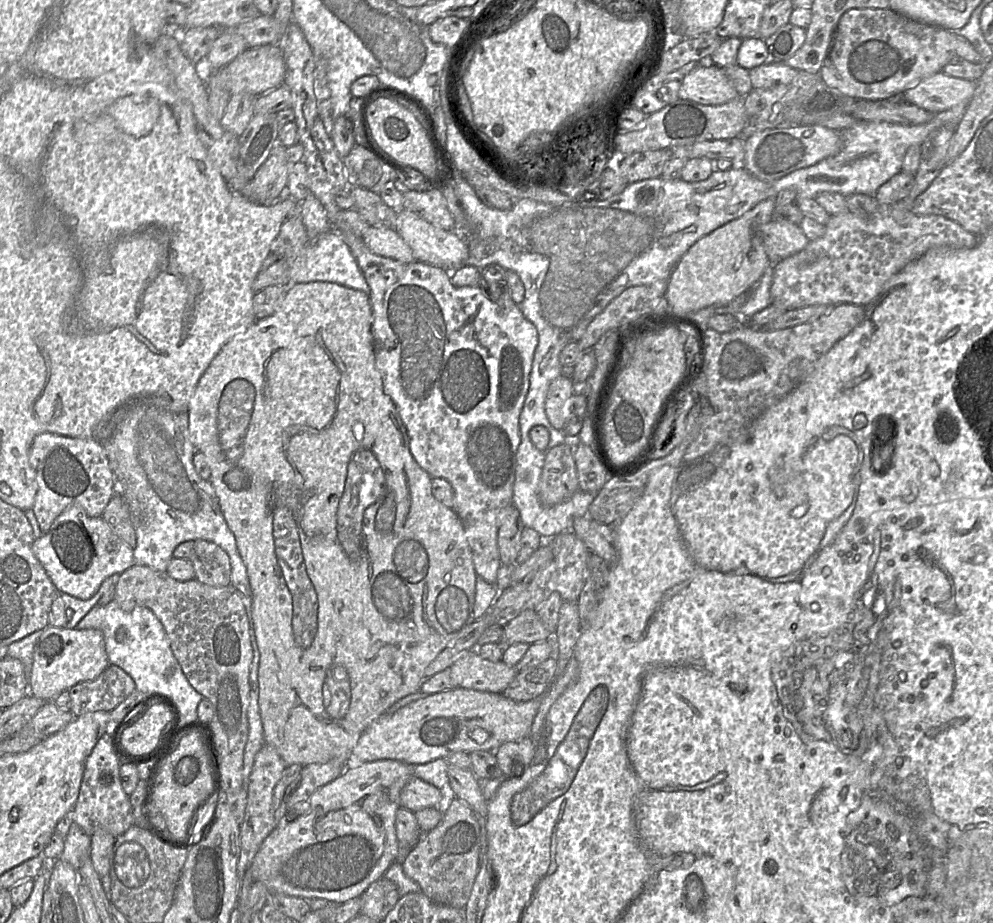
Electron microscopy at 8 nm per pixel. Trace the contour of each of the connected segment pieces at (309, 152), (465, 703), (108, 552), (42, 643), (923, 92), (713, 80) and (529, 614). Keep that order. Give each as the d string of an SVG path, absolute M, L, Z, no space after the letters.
M293 20L287 27L286 35L282 42L282 51L286 66L283 84L291 93L292 109L295 115L294 121L297 124L298 142L304 147L304 156L302 161L305 163L307 168L310 192L323 205L327 213L328 220L331 223L331 230L337 232L348 245L370 289L368 295L373 313L372 334L374 339L375 365L382 379L383 390L396 406L400 418L407 430L410 451L416 462L432 478L439 477L445 479L452 485L455 494L452 509L456 512L463 524L465 535L473 554L477 576L489 583L497 584L503 580L503 574L506 570L501 563L498 546L499 515L506 506L512 503L513 499L513 486L516 475L516 454L521 442L519 419L529 391L530 373L534 352L538 345L537 329L525 318L519 305L497 305L485 295L478 285L455 287L451 283L450 272L440 267L432 266L418 260L414 260L410 263L404 263L376 255L370 251L360 235L356 235L354 232L349 230L348 224L344 221L343 210L339 208L335 200L336 195L342 191L342 189L349 188L346 170L343 164L343 159L338 155L334 147L331 135L329 134L329 128L326 127L325 133L325 122L323 122L321 118L317 118L318 100L314 92L314 55L312 48L305 39L300 27L293 22Z
M454 687L423 696L393 713L384 713L360 736L352 750L352 762L399 760L411 766L447 759L458 752L496 751L508 742L527 739L543 695L516 702L502 693Z
M76 505L66 508L49 531L35 539L32 550L59 591L81 600L91 598L101 583L134 564L134 549L113 533L102 516L88 516Z
M48 625L40 632L34 646L28 693L45 702L80 682L96 679L110 665L101 630Z
M939 72L906 89L901 100L935 114L960 103L969 103L977 84L975 80L964 80Z
M698 65L682 79L679 99L702 105L722 105L739 97L723 68Z
M523 609L518 616L504 626L503 646L515 643L528 643L551 639L551 633L546 629L535 609Z

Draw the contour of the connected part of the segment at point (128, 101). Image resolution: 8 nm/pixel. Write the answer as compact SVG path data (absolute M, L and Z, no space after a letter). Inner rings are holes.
M130 96L118 99L108 108L118 127L134 139L146 137L155 126L160 109L148 96Z

